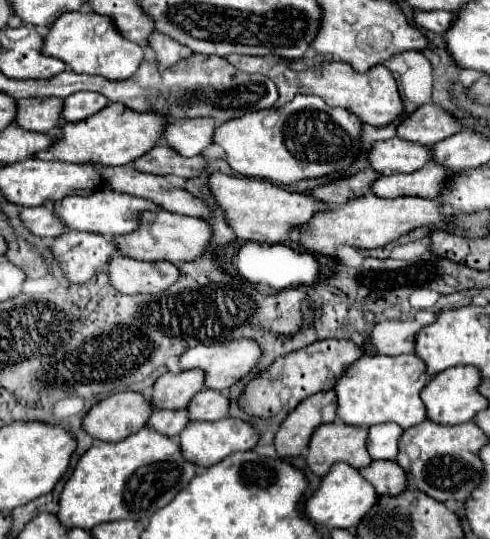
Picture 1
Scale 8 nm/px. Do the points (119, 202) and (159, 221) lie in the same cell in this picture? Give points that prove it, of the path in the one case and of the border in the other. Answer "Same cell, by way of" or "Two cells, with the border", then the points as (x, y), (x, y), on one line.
Two cells, with the border (117, 236), (129, 235), (133, 232), (136, 232), (137, 228), (140, 228), (141, 220), (143, 219), (143, 215), (146, 211), (160, 212), (165, 210)

